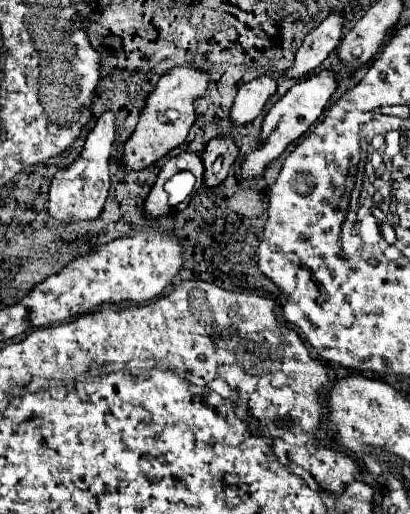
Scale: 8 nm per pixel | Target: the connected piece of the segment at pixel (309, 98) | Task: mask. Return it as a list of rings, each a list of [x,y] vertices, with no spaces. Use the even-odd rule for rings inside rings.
[[[327,69],[313,75],[313,77],[305,77],[295,87],[291,87],[265,115],[265,121],[263,121],[263,127],[261,127],[261,143],[253,153],[249,153],[245,157],[241,177],[243,179],[257,179],[259,175],[263,175],[265,167],[273,159],[277,159],[289,143],[299,139],[319,119],[319,115],[323,113],[327,101],[335,93],[335,89],[337,89],[337,77],[335,77],[333,71],[327,71]]]

